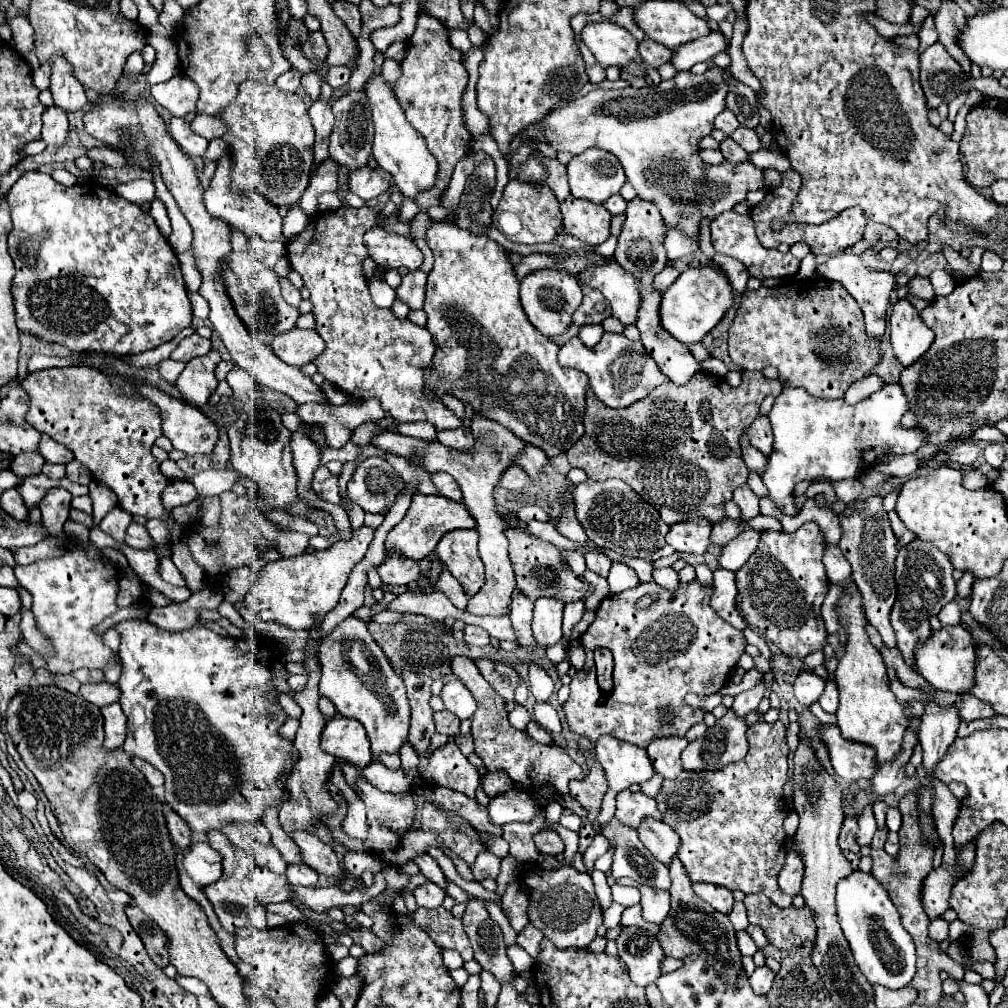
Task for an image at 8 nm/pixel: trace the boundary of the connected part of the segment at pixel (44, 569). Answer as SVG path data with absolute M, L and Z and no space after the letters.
M70 543L68 553L60 559L36 561L26 567L14 567L14 573L24 589L34 597L32 613L38 629L52 639L56 657L46 657L50 673L72 673L80 667L104 669L114 657L114 651L102 643L102 637L94 633L94 627L116 611L118 593L118 569L106 559L88 559L84 549Z

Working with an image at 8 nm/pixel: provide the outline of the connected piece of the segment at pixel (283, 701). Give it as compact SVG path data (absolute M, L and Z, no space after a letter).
M281 692L279 694L278 700L283 710L288 716L294 719L300 719L302 710L290 695Z

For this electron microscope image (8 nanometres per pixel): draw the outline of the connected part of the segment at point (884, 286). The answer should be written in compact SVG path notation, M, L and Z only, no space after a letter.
M834 255L826 261L820 261L816 265L816 277L828 279L828 281L840 281L848 293L858 301L860 309L864 311L864 319L866 319L866 333L870 337L876 337L878 341L884 337L886 331L886 309L888 309L888 297L890 291L896 285L896 277L892 273L876 273L876 271L868 271L866 267L862 267L860 257L858 255Z

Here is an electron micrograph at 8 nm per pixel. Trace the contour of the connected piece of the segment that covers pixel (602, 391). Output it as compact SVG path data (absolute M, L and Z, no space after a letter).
M604 333L596 347L586 347L578 337L568 339L558 353L558 361L566 367L584 371L590 377L590 387L596 397L608 407L626 407L644 399L654 387L666 383L668 377L660 371L654 359L646 353L640 341L630 341L622 333Z

